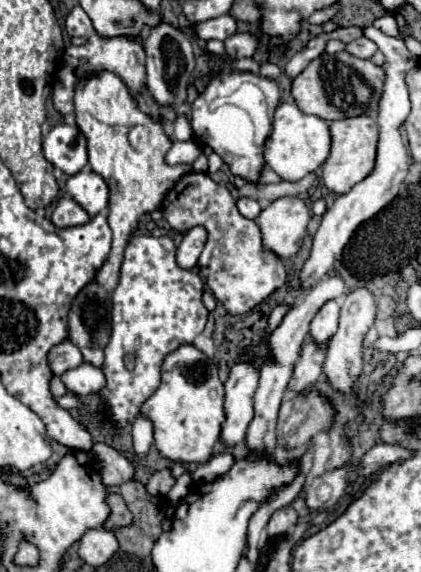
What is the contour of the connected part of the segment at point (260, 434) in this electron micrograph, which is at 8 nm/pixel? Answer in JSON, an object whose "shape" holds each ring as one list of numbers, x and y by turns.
{"shape":[[331,273,329,279,321,279,315,287,311,287,311,291,307,291,293,305,293,309,287,313,287,317,283,317,283,323,271,333,271,337,269,337,269,355,267,355,263,367,261,367,261,379,259,379,259,387,257,387,257,393,255,393,255,419,251,421,251,425,247,429,247,447,249,447,249,451,267,451,271,455,275,453,275,449,277,449,277,437,275,437,277,411,281,407,283,393,289,385,291,369,293,369,295,361,299,359,299,349,305,341,305,335,309,333,309,323,325,301,337,299,345,293,347,293,347,287,343,285,343,279,339,277,339,273]]}

